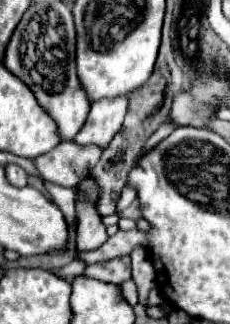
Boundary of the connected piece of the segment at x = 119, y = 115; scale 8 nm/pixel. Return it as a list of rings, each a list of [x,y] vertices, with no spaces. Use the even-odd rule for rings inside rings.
[[[127,97],[123,99],[101,99],[91,105],[89,117],[83,129],[75,135],[75,143],[79,145],[99,145],[101,149],[113,139],[113,135],[121,129],[123,117],[127,113]]]

